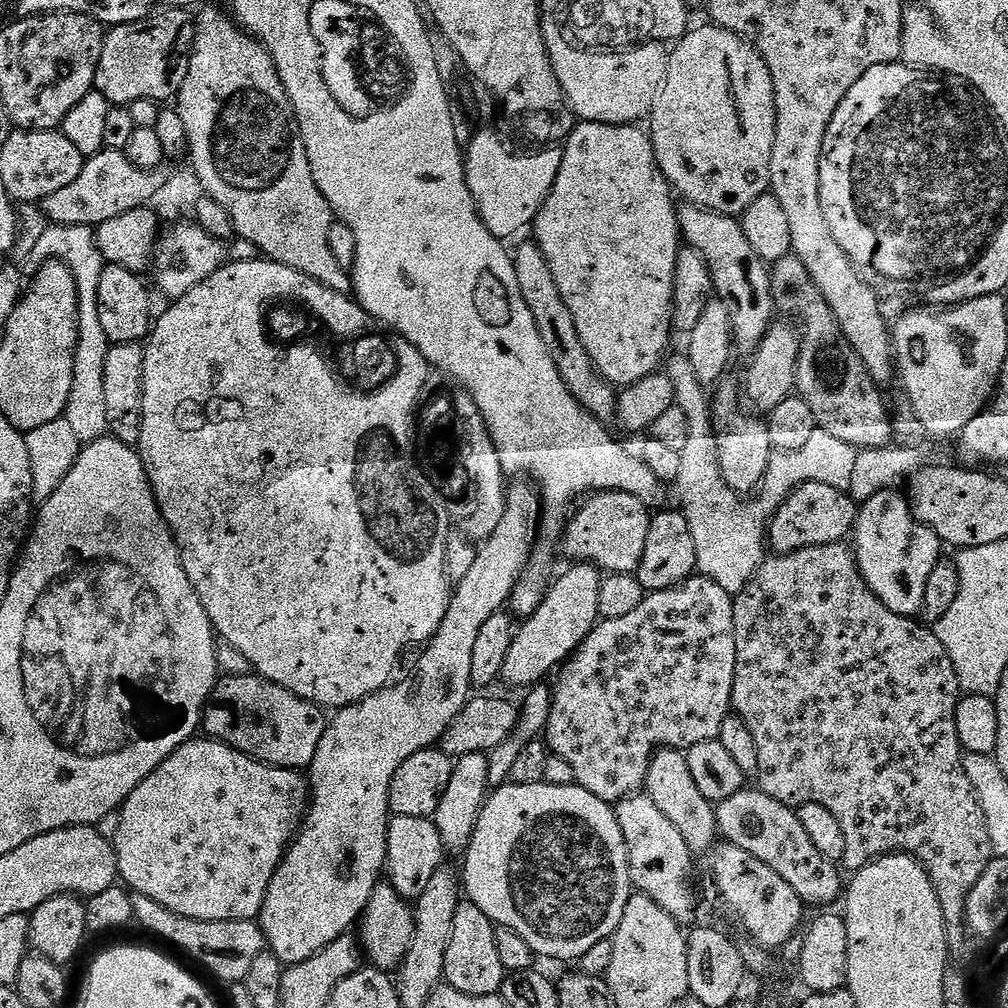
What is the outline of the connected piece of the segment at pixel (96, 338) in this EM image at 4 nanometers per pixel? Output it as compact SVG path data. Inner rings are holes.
M81 318L78 322L78 342L74 354L74 386L70 386L70 398L62 417L66 422L70 422L81 445L109 435L103 384L109 347L106 330L102 330L102 322L94 318Z

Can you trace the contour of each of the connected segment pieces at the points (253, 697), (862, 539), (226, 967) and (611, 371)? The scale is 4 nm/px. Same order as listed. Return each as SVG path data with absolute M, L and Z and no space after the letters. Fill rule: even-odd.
M235 674L219 681L204 706L202 728L211 739L237 748L262 764L293 770L311 769L318 742L326 727L320 705L295 696L290 690L272 684L263 676Z
M885 490L875 492L870 499L859 505L854 529L855 540L856 566L867 582L868 589L894 614L915 617L920 611L922 598L926 594L926 581L929 580L934 566L942 559L940 539L926 525L916 520L912 515L911 505L899 491Z
M133 895L134 920L148 932L153 932L160 940L181 948L188 956L193 956L204 968L209 968L228 986L244 981L250 974L250 966L266 950L264 931L256 920L195 920L182 914L174 914L174 910L166 910L162 902L154 902L154 898Z
M580 122L573 127L562 148L561 169L557 180L537 213L534 221L534 239L536 245L546 254L546 263L550 266L550 274L554 274L554 282L558 282L558 291L562 293L562 302L566 302L570 314L574 314L574 326L578 326L578 338L582 338L582 346L586 346L586 354L596 363L599 372L614 386L627 386L642 378L653 375L656 368L664 360L664 351L672 340L672 299L674 298L674 282L676 281L676 259L682 247L680 223L676 217L678 204L672 201L674 189L664 177L664 172L656 160L656 151L652 145L651 135L640 126L630 124L590 124Z

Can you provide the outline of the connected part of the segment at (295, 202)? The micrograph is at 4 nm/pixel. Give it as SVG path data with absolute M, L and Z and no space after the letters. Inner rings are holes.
M204 8L195 17L196 37L190 70L186 70L186 82L182 82L174 104L186 125L188 152L192 156L190 168L201 179L204 195L212 196L230 214L239 239L249 240L267 259L314 278L323 288L351 293L352 277L338 266L330 251L332 208L322 190L318 190L318 182L314 182L296 112L286 94L286 86L282 86L282 78L278 78L272 55L221 8Z

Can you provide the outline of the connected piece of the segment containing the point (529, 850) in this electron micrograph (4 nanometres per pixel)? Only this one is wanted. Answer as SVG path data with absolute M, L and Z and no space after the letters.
M511 782L499 785L484 802L484 808L478 818L478 826L474 830L472 841L463 860L462 884L466 889L467 899L473 900L492 919L493 924L522 934L522 938L530 942L530 946L540 958L549 956L552 960L579 961L588 951L594 949L594 946L609 939L615 933L617 926L622 922L628 897L634 892L632 875L628 869L628 847L622 830L618 826L613 805L606 803L605 800L599 800L597 796L590 794L590 790L581 788L577 783L570 786L554 786L546 783L518 786Z

